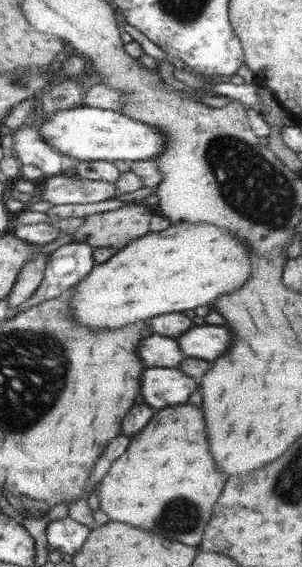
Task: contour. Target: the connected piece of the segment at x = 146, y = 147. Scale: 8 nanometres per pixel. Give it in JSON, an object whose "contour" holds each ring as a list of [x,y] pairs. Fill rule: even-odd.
{"contour":[[[80,105],[74,109],[62,109],[52,113],[46,121],[38,127],[40,137],[50,144],[56,151],[62,153],[66,159],[76,157],[78,161],[148,161],[158,157],[164,151],[164,134],[156,126],[150,126],[144,122],[134,120],[122,112]]]}

